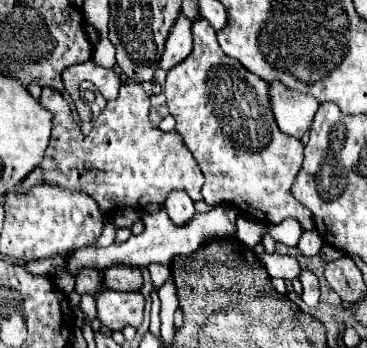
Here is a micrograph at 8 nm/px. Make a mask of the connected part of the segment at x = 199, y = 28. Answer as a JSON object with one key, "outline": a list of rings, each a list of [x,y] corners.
{"outline":[[[196,19],[192,25],[192,35],[194,51],[180,65],[168,71],[164,93],[168,97],[170,115],[176,119],[176,131],[182,135],[184,145],[190,149],[190,153],[198,161],[202,175],[206,177],[206,183],[202,187],[204,201],[212,207],[220,203],[232,203],[240,211],[244,211],[244,215],[254,217],[262,223],[268,221],[268,224],[278,224],[284,219],[295,217],[300,223],[305,223],[305,230],[313,229],[315,224],[311,211],[300,205],[290,193],[290,187],[302,165],[304,145],[300,139],[284,135],[278,129],[274,113],[268,105],[270,99],[266,81],[258,79],[248,69],[242,69],[238,61],[222,53],[210,21]]]}

